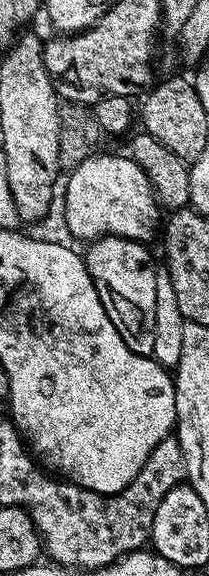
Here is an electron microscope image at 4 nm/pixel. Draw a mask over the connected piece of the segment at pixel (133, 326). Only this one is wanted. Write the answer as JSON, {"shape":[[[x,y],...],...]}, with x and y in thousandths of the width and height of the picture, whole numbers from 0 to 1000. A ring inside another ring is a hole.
{"shape":[[[493,410],[431,424],[426,434],[402,434],[407,462],[455,491],[455,505],[474,505],[474,519],[493,526],[493,540],[550,561],[550,575],[608,595],[632,613],[689,620],[727,620],[742,602],[742,484],[761,472],[756,462],[732,462],[732,446],[708,439],[699,427],[670,418],[617,418],[608,413]]]}

